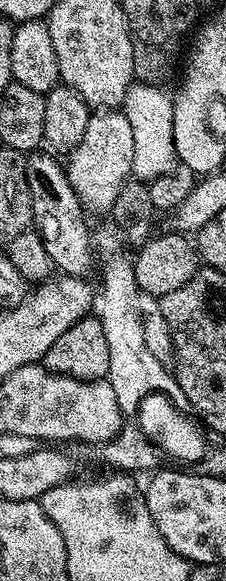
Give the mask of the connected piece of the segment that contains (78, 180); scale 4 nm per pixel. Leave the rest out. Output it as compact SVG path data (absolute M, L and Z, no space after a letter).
M100 110L89 115L86 134L82 134L82 142L73 148L66 160L66 171L70 178L70 186L78 194L80 203L89 213L111 213L114 198L118 198L118 190L122 190L122 182L132 176L132 163L134 162L134 134L130 130L130 122L122 110Z

